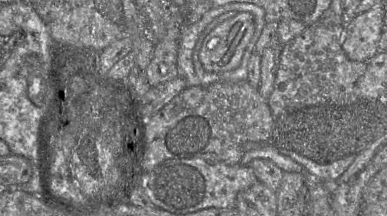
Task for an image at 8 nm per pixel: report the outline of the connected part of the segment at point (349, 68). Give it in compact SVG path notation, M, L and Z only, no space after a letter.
M318 21L283 45L274 88L267 100L274 120L308 107L344 106L364 100L355 94L355 85L365 73L367 62L348 59L342 49L344 28L327 27Z

